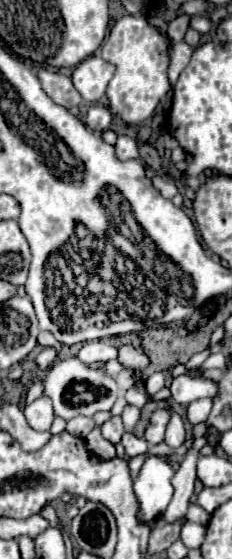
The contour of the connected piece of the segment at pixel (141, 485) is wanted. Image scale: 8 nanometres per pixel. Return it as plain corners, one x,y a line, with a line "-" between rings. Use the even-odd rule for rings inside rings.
148,456
138,478
134,480
134,494
138,500
138,520
140,524
154,526
154,522
166,512
174,486
174,470
162,456

